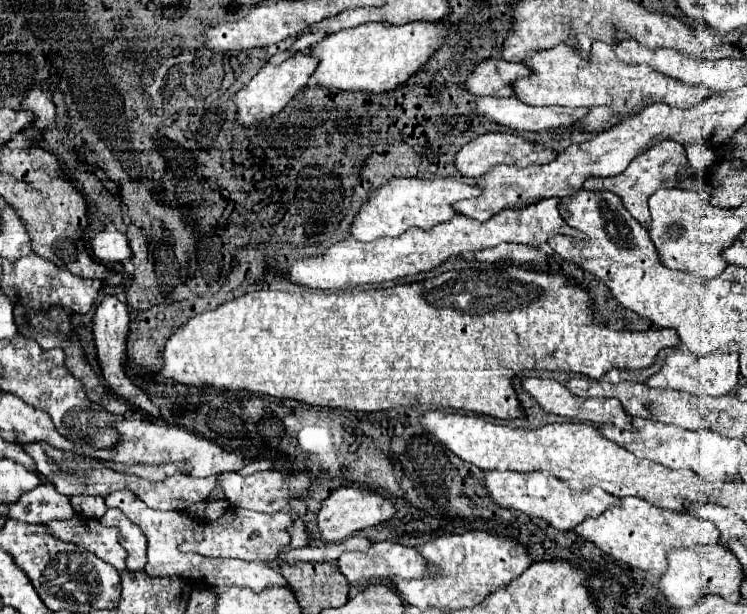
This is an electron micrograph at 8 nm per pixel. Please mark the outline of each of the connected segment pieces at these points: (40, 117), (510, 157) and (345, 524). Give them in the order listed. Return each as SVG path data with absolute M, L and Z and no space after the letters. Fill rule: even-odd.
M33 88L31 94L23 102L23 110L33 114L33 128L49 130L55 124L55 104L51 102L51 94L43 88Z
M489 132L483 134L475 140L471 140L469 144L461 146L455 154L455 168L467 176L467 178L479 178L481 174L485 174L485 170L493 164L517 164L517 166L531 166L531 164L545 164L551 162L555 158L553 150L543 148L541 144L529 142L517 134L509 134L509 132Z
M347 486L347 488L339 488L339 490L331 492L331 496L323 502L323 508L317 514L317 526L321 532L321 540L325 544L329 544L329 542L345 540L347 536L351 536L359 530L371 528L379 522L385 522L393 514L395 514L395 506L389 500L385 500L383 496L373 494L373 492L361 492L357 488Z

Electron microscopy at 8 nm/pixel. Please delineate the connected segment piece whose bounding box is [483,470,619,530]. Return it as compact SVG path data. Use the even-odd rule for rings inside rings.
M485 470L483 472L485 490L489 492L491 500L507 510L517 510L533 518L541 518L547 524L551 524L557 530L571 530L585 518L597 518L603 510L609 506L617 506L619 498L603 492L601 488L575 492L565 482L547 476L547 474L513 474L513 472L501 472L501 470Z

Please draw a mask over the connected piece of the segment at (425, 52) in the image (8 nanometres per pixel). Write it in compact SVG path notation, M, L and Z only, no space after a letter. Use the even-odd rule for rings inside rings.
M369 22L325 36L309 48L317 58L317 68L307 86L317 86L335 92L365 92L381 94L403 84L419 66L441 46L441 26L433 22L413 22L393 26L385 22Z

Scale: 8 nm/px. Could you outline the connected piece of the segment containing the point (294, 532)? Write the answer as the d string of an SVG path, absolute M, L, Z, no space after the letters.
M289 512L291 514L291 518L293 518L293 528L289 530L291 532L291 544L289 544L289 548L297 548L297 546L307 546L309 544L309 536L307 536L307 530L305 530L305 524L303 524L303 520L301 520L301 516L299 514L295 514L295 512Z

